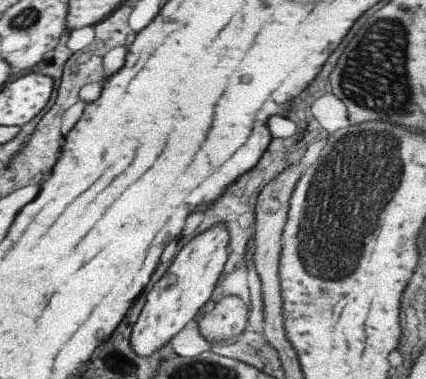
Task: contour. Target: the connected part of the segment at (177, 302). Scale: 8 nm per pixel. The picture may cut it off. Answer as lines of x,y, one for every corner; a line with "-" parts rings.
218,223
197,237
192,237
177,254
159,281
148,290
145,305
138,315
130,335
130,346
141,357
151,356
168,344
195,314
211,299
211,293
228,260
230,233
224,223

